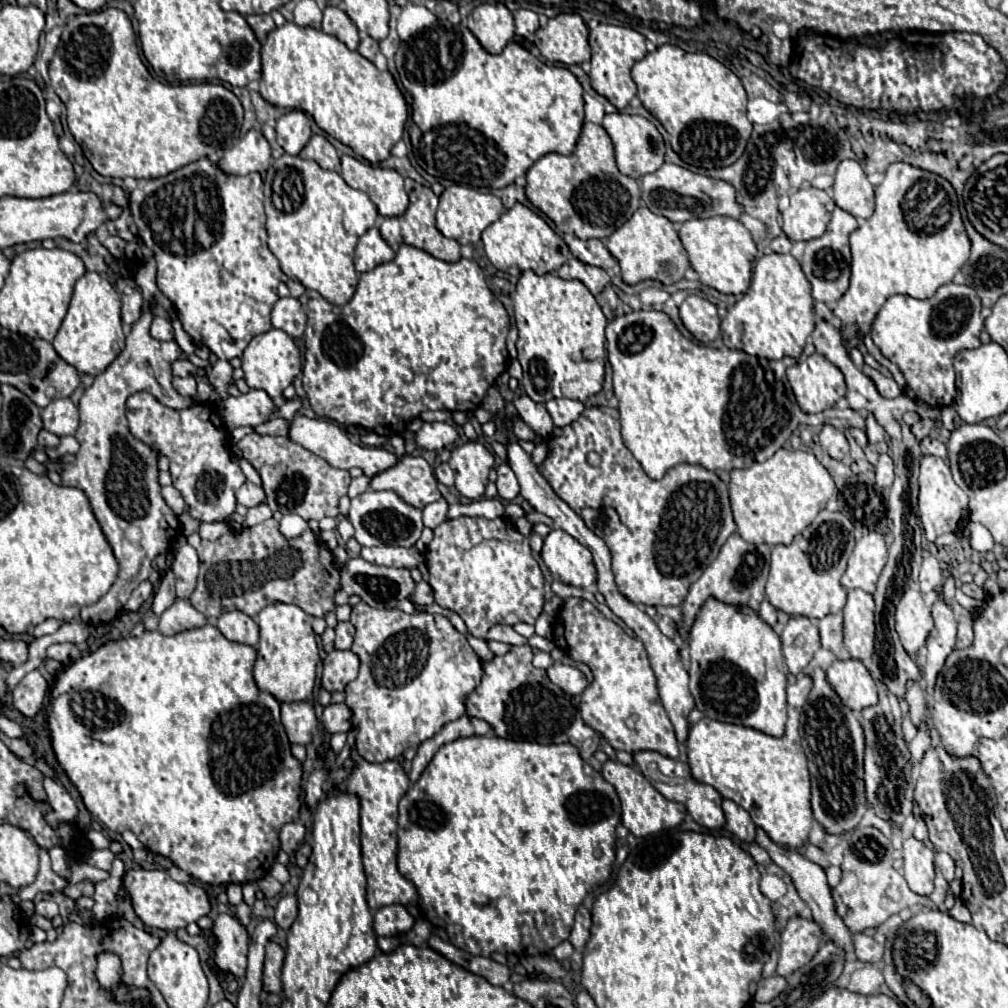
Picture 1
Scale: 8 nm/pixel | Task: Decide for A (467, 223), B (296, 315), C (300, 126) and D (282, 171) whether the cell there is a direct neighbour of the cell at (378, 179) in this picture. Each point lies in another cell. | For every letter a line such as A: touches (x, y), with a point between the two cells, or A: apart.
A: apart
B: apart
C: apart
D: touches (360, 191)

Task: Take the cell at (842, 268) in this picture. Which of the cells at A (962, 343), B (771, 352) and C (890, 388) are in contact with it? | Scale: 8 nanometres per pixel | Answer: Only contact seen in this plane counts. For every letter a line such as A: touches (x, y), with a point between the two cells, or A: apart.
A: apart
B: touches (807, 280)
C: apart

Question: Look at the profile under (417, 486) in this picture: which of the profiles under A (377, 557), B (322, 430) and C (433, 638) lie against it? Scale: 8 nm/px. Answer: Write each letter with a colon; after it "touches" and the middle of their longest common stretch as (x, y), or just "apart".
A: apart
B: touches (384, 470)
C: apart

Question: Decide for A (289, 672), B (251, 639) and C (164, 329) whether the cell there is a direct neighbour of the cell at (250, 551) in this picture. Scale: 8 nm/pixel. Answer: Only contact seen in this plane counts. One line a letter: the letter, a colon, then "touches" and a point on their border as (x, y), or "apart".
A: touches (286, 603)
B: touches (238, 611)
C: apart

